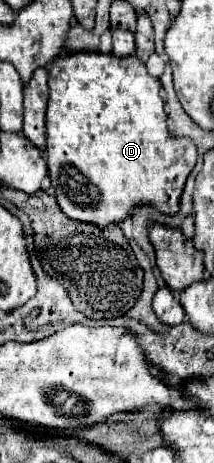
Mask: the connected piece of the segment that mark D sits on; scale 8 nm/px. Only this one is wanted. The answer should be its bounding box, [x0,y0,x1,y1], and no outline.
[46,53,196,227]

